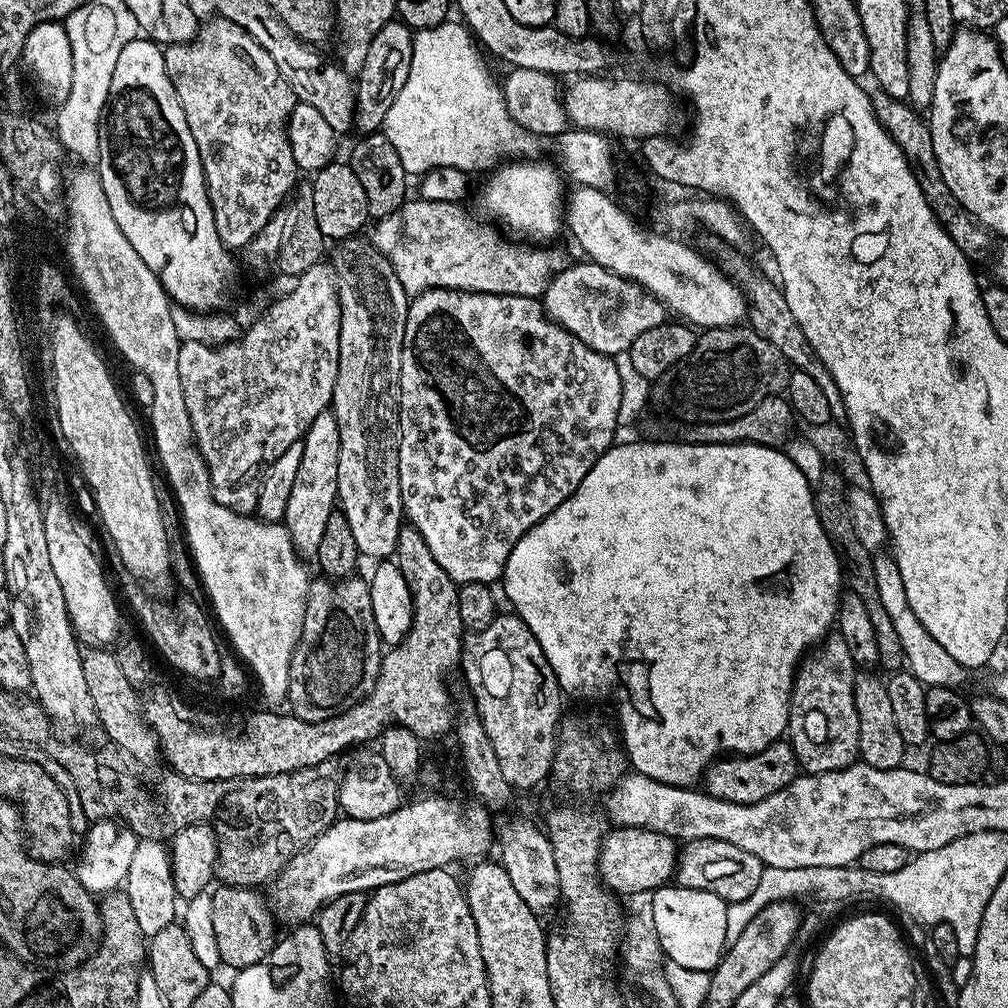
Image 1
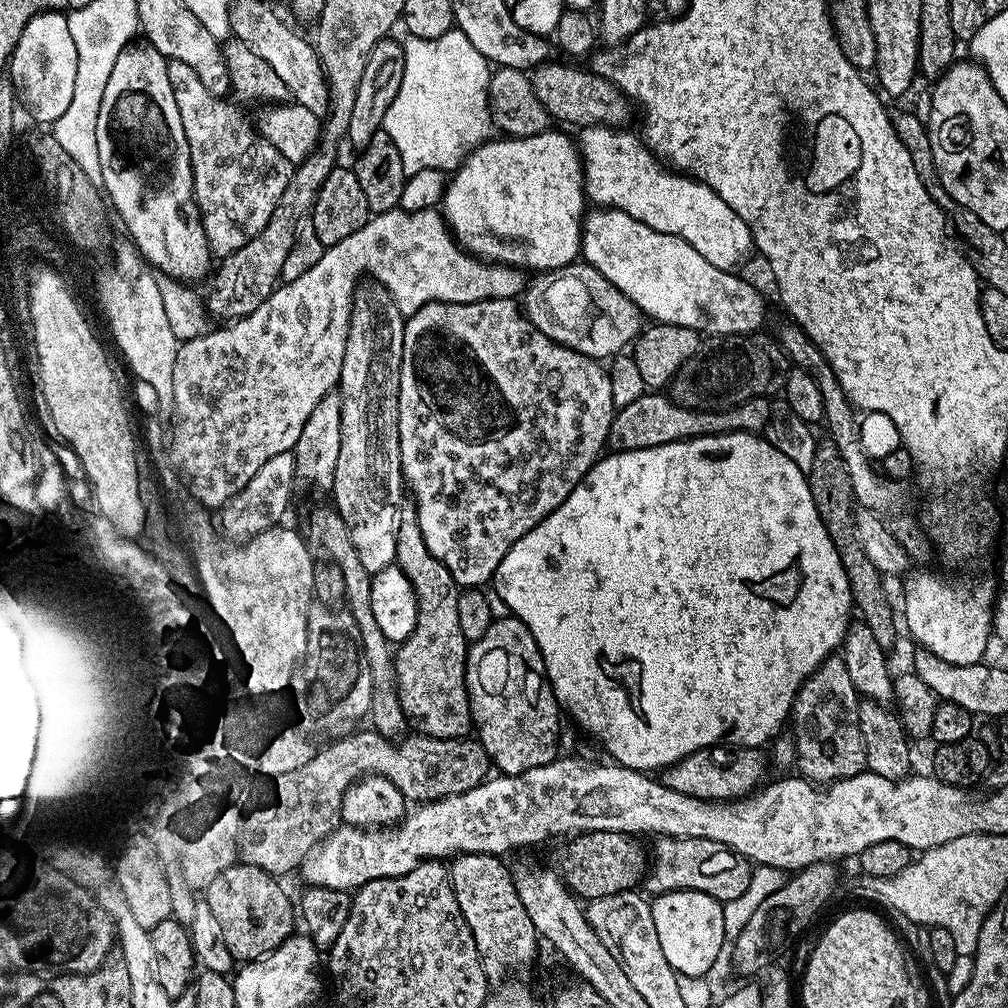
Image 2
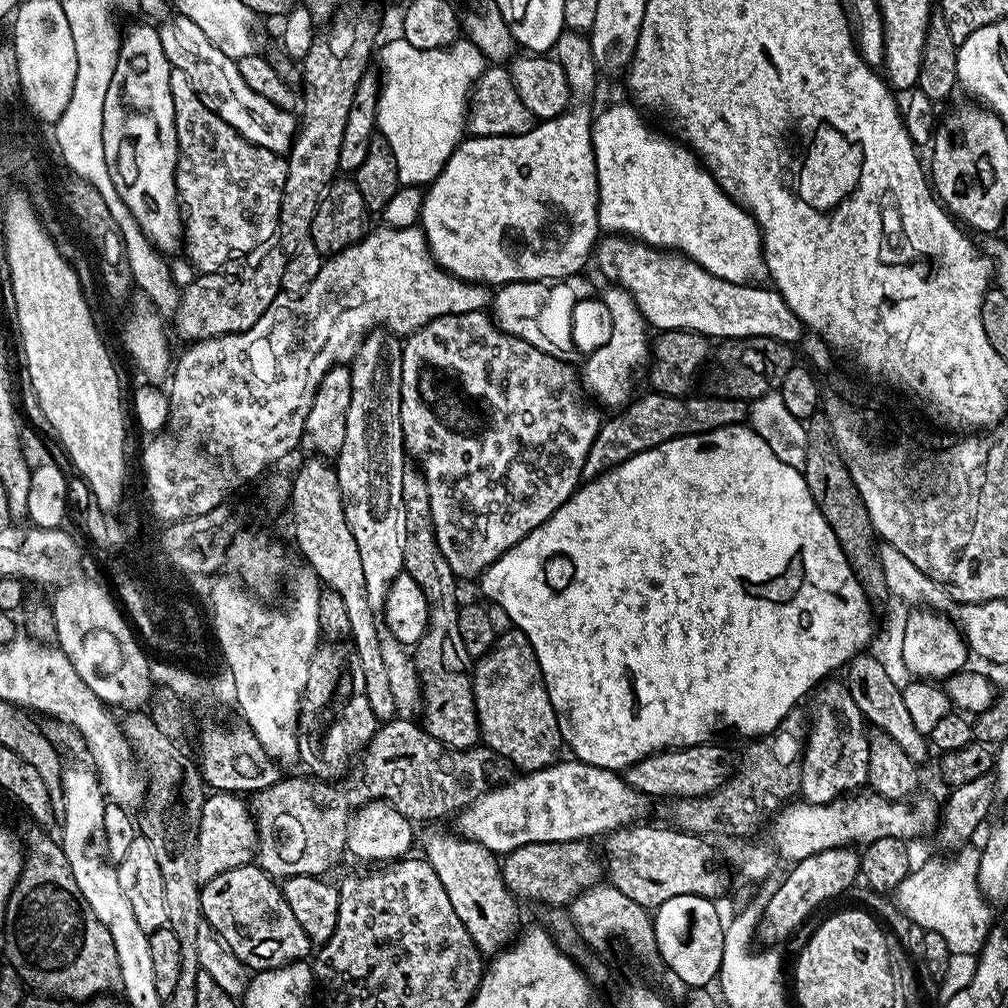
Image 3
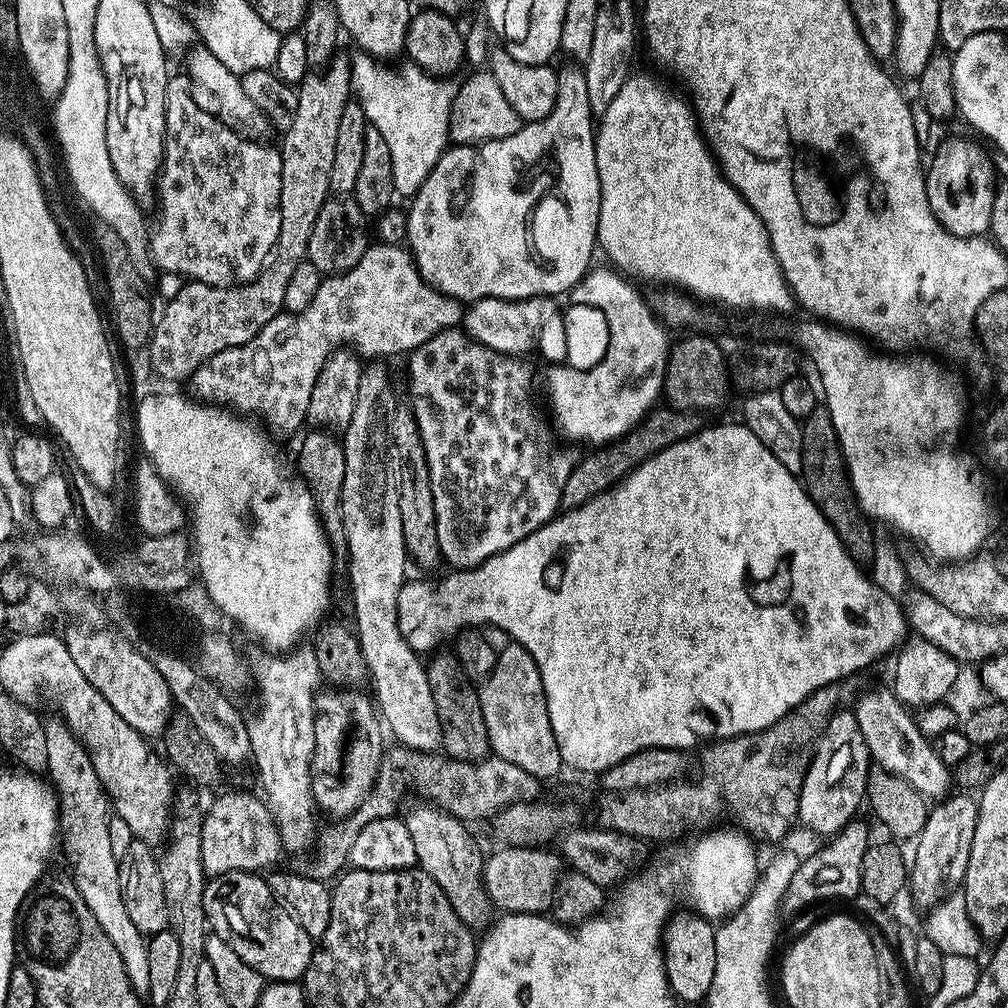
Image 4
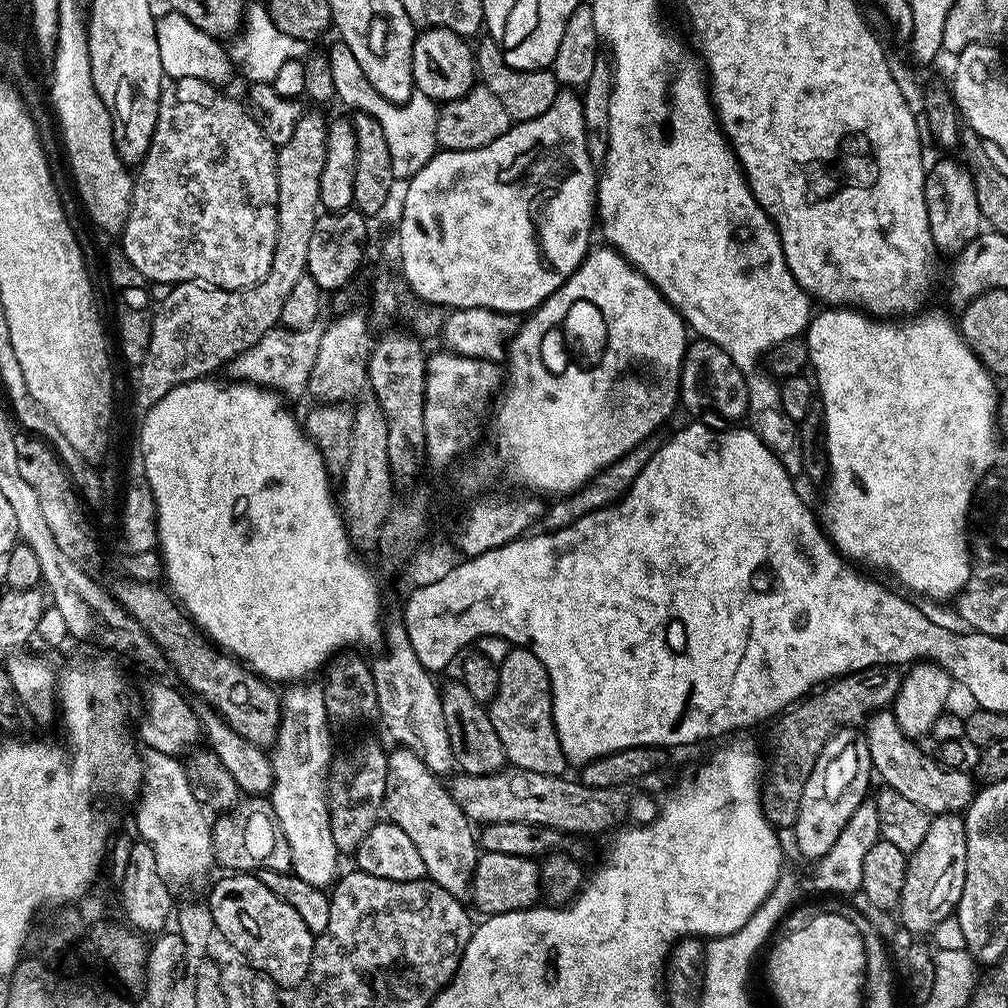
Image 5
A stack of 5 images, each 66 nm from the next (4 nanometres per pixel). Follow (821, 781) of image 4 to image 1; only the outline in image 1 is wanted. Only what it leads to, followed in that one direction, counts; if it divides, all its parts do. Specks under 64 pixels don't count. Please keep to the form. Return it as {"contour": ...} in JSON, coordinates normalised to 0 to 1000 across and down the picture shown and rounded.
{"contour":[[[825,629],[816,636],[815,642],[813,644],[813,648],[811,649],[807,655],[798,653],[793,656],[790,664],[790,674],[786,677],[786,691],[782,697],[782,724],[780,727],[781,733],[786,739],[788,748],[790,749],[791,759],[799,767],[813,768],[815,766],[826,766],[827,764],[835,764],[842,762],[844,758],[850,757],[851,747],[853,744],[853,725],[851,724],[851,704],[847,700],[847,677],[849,676],[851,667],[847,662],[845,654],[843,653],[843,645],[839,645],[839,637],[835,637],[835,633],[831,629]]]}

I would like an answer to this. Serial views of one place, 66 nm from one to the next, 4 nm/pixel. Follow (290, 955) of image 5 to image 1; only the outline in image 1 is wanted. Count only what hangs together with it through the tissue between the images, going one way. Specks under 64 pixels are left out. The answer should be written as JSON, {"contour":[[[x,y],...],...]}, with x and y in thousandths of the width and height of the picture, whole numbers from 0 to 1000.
{"contour":[[[222,879],[219,880],[219,885],[216,883],[210,885],[210,894],[212,895],[212,928],[214,930],[214,934],[216,935],[216,946],[218,947],[218,955],[219,957],[225,958],[227,956],[230,959],[230,962],[237,962],[239,960],[243,960],[244,958],[252,958],[257,952],[263,952],[264,949],[270,944],[271,938],[274,937],[276,932],[276,926],[274,926],[274,921],[276,922],[276,914],[267,898],[265,896],[262,897],[258,894],[257,884],[251,883],[246,879]]]}

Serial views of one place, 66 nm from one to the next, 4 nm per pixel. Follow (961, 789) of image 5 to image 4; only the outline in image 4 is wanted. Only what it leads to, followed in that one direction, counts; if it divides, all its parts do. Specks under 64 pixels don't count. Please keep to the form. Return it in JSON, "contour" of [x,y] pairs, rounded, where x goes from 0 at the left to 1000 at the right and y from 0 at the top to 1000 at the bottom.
{"contour":[[[884,682],[865,683],[848,691],[847,705],[851,724],[855,724],[855,732],[859,732],[861,749],[872,761],[883,768],[903,776],[909,786],[919,792],[937,792],[941,789],[945,781],[946,770],[941,759],[935,756],[929,746],[928,737],[915,728],[909,718],[909,710],[889,690]]]}

